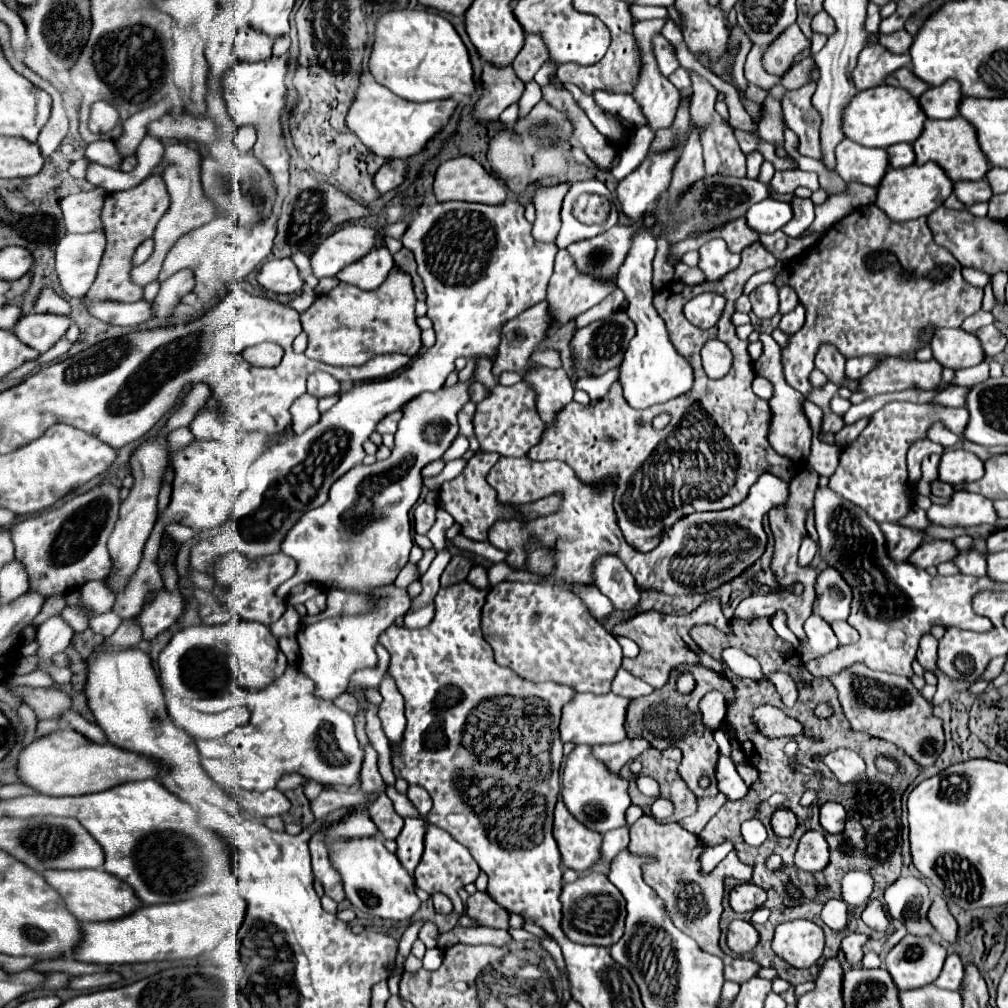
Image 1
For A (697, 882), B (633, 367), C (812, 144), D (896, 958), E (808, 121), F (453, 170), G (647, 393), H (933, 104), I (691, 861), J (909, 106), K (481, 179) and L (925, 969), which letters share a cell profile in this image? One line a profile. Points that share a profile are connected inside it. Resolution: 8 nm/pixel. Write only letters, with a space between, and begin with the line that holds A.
A I
B G
C E
D L
F K
H
J

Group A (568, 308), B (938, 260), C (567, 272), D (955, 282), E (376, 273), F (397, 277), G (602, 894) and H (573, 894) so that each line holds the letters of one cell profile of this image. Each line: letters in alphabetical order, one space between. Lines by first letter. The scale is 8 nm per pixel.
A C
B D
E
F
G H

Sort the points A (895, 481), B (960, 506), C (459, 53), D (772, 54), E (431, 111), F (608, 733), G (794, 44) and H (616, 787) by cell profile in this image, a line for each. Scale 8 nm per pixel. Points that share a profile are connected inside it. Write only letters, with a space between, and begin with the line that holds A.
A
B
C
D G
E
F
H

